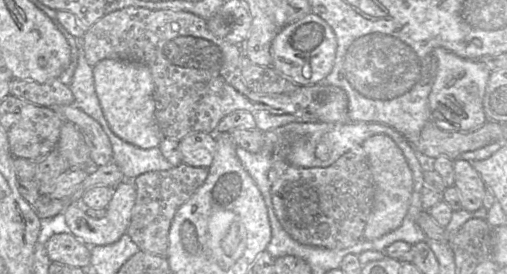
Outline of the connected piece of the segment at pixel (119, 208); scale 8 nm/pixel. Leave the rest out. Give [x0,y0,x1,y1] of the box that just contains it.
[63,180,136,246]

